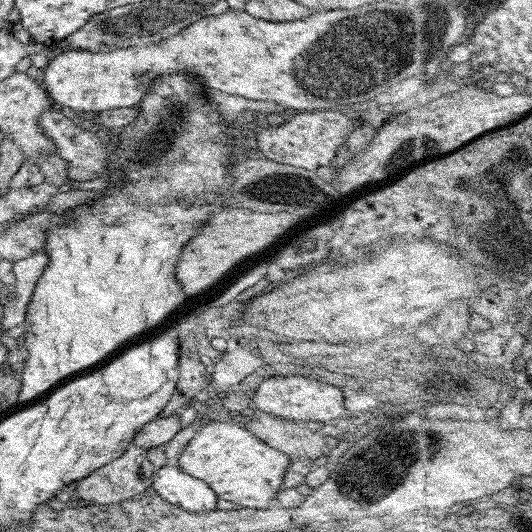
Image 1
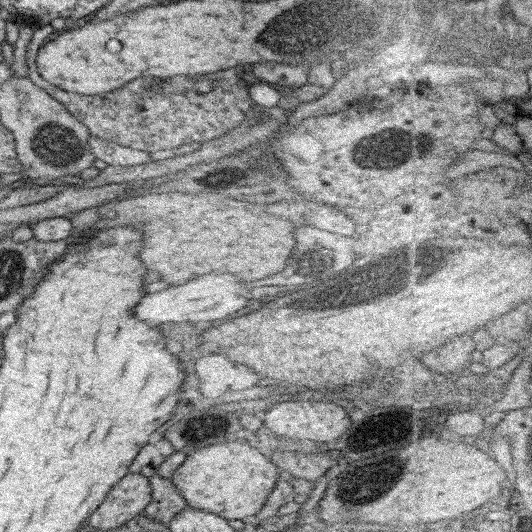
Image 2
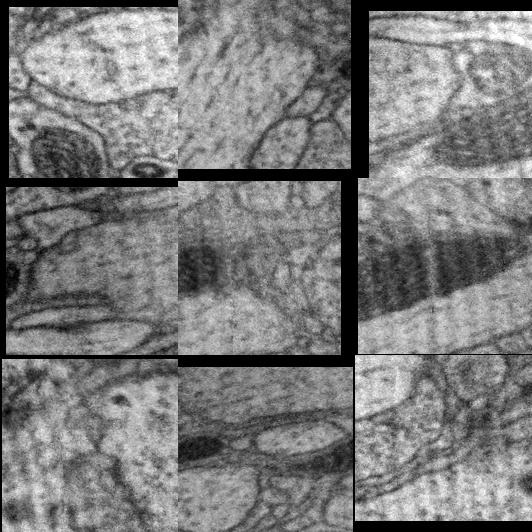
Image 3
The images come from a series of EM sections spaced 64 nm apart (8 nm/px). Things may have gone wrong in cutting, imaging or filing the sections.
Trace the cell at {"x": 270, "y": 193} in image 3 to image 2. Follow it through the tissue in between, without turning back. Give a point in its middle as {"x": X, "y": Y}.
{"x": 448, "y": 358}

